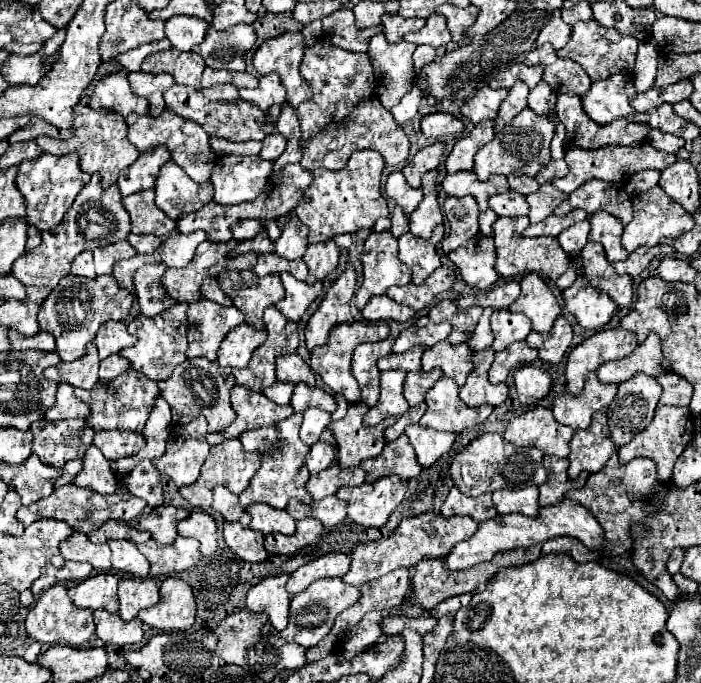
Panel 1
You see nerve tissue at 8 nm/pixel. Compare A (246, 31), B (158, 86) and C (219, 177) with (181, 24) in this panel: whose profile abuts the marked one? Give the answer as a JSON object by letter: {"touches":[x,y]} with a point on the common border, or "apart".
{"A":{"touches":[202,39]},"B":"apart","C":"apart"}

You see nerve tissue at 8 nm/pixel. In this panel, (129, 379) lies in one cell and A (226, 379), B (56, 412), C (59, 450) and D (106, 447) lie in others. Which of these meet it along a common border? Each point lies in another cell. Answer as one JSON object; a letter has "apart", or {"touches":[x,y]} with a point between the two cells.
{"A":{"touches":[158,388]},"B":{"touches":[82,402]},"C":{"touches":[89,425]},"D":{"touches":[119,431]}}

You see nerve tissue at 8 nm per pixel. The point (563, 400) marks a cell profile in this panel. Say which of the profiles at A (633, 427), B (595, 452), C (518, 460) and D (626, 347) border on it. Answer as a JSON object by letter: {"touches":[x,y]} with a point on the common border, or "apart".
{"A":{"touches":[614,397]},"B":{"touches":[591,420]},"C":"apart","D":{"touches":[583,384]}}

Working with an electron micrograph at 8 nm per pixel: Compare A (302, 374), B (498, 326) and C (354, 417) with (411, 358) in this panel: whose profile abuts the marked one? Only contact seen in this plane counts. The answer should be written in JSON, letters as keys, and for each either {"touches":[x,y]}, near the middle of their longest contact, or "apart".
{"A":"apart","B":"apart","C":"apart"}

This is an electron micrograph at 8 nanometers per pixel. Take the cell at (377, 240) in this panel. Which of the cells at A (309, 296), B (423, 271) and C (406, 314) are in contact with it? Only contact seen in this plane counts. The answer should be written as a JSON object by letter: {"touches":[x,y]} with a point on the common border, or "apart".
{"A":"apart","B":{"touches":[402,260]},"C":{"touches":[370,298]}}

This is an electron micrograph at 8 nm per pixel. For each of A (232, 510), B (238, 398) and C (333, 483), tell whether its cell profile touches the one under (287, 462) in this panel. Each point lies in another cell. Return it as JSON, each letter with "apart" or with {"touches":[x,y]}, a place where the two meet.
{"A":{"touches":[240,503]},"B":{"touches":[268,426]},"C":{"touches":[307,490]}}

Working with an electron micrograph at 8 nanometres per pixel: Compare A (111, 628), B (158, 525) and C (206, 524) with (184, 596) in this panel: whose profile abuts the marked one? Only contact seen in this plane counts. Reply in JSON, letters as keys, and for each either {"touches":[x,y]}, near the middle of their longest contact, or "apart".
{"A":{"touches":[141,621]},"B":"apart","C":"apart"}

